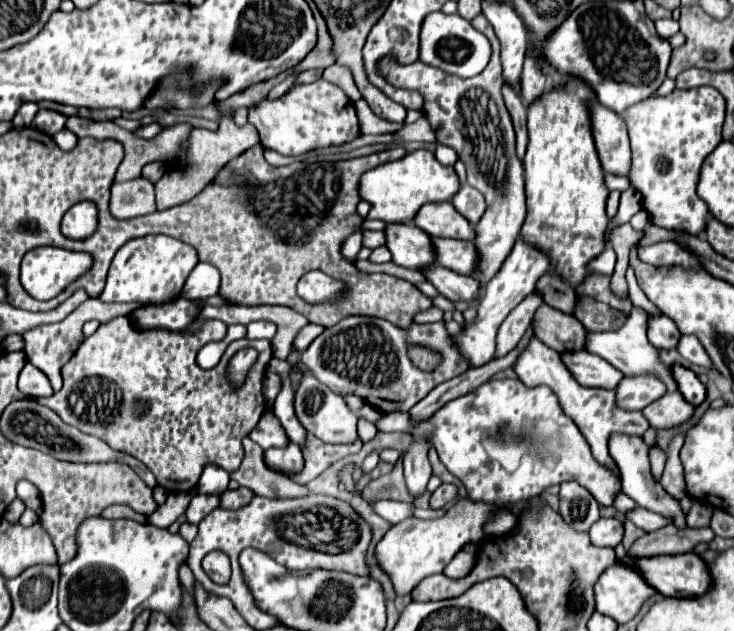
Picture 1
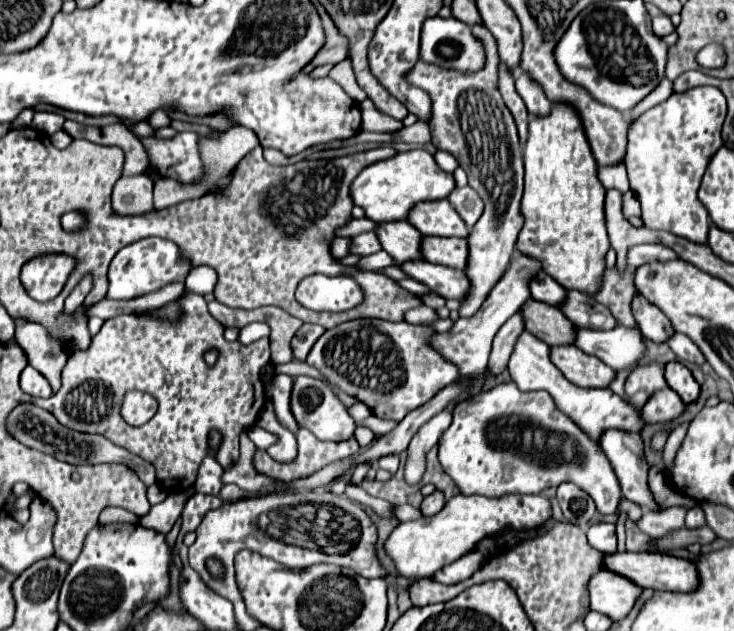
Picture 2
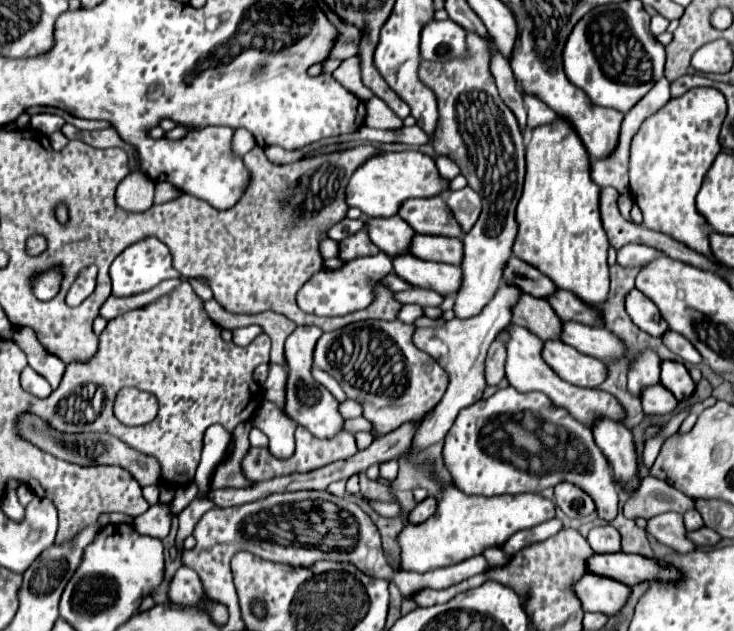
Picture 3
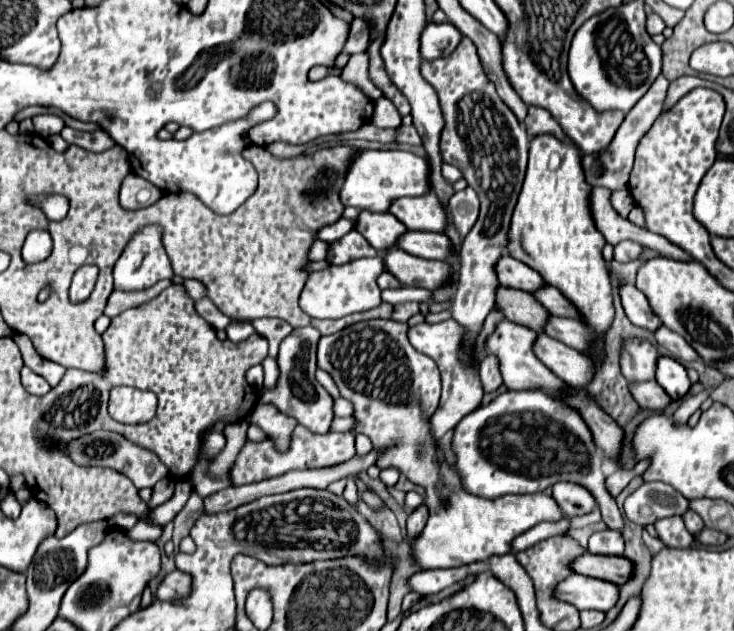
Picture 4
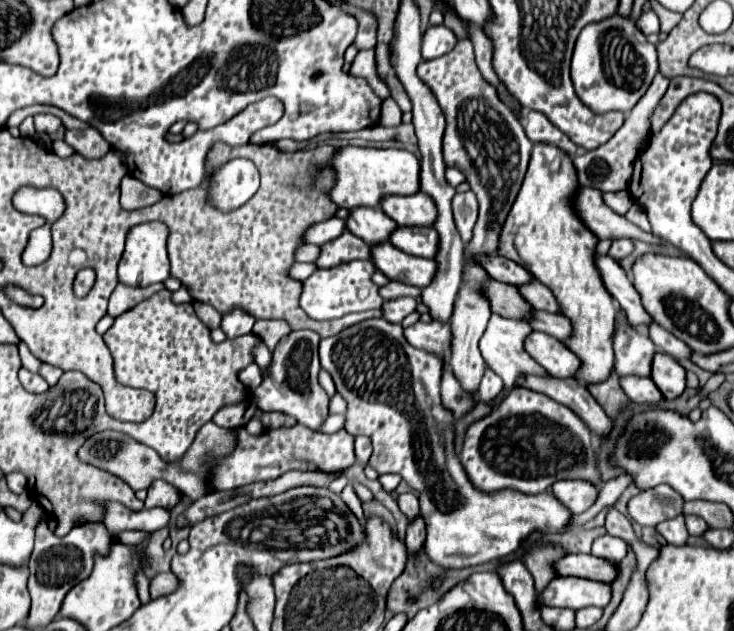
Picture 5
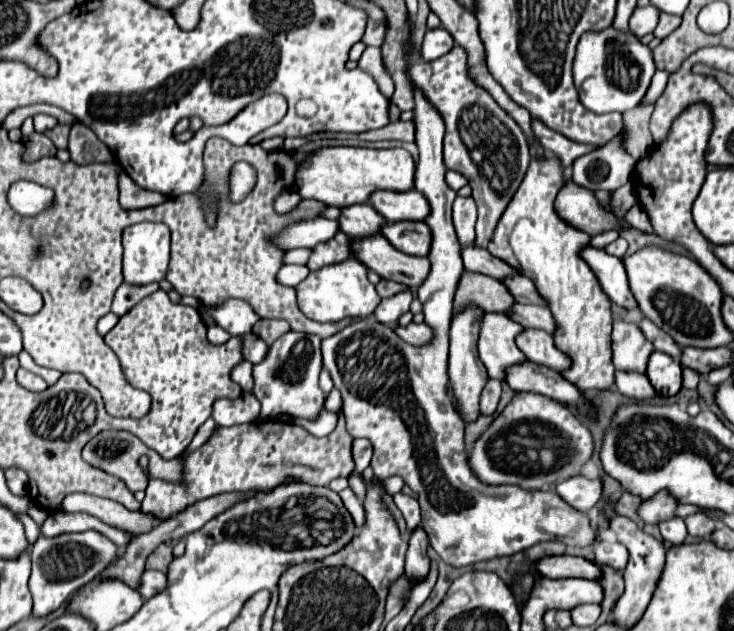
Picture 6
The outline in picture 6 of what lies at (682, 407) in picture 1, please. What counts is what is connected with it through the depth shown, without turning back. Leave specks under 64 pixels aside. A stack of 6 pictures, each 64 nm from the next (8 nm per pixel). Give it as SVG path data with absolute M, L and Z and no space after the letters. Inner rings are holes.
M616 372L616 390L628 398L634 400L650 400L656 396L656 390L652 388L650 380L644 374L636 372Z

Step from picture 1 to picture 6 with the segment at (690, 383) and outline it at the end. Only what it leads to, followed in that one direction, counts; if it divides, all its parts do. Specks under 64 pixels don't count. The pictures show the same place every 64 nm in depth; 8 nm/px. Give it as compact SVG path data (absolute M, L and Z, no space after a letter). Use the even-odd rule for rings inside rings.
M652 352L646 376L650 378L656 392L664 398L676 396L682 388L682 366L670 356L664 356L664 352Z

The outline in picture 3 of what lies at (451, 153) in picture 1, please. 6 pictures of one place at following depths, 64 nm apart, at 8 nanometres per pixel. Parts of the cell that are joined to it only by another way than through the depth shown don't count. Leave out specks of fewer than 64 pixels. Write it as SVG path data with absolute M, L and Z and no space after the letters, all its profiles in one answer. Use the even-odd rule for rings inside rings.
M438 156L438 158L436 158L436 166L438 166L440 174L442 174L444 178L448 178L448 180L452 180L452 178L460 172L458 166L456 166L454 162L450 162L446 156Z

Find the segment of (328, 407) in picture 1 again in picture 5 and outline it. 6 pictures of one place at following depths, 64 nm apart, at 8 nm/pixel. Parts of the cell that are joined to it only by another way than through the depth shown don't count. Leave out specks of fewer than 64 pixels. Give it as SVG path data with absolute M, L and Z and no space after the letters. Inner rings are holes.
M296 330L280 340L280 344L274 350L272 364L264 372L262 384L254 390L256 404L260 410L266 412L276 410L288 414L312 430L318 430L324 424L328 416L330 398L324 392L324 388L318 384L318 370L320 370L318 342L320 336L312 330Z

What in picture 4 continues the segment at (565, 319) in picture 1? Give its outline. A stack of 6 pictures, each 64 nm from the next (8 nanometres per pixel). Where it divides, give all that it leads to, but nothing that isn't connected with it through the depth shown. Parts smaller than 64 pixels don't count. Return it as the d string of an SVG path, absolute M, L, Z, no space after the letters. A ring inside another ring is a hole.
M500 286L496 292L496 304L504 312L506 320L532 328L536 334L544 332L544 324L550 318L550 312L528 292Z

